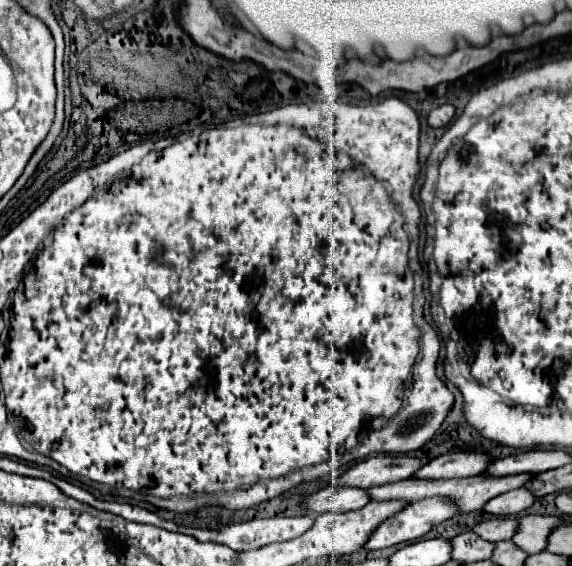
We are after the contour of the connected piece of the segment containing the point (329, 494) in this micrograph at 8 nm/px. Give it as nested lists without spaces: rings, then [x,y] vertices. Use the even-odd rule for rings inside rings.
[[[329,485],[315,495],[305,497],[305,505],[313,513],[345,513],[353,509],[361,509],[363,505],[371,503],[371,497],[367,495],[367,489],[361,487],[345,487],[345,485]]]

